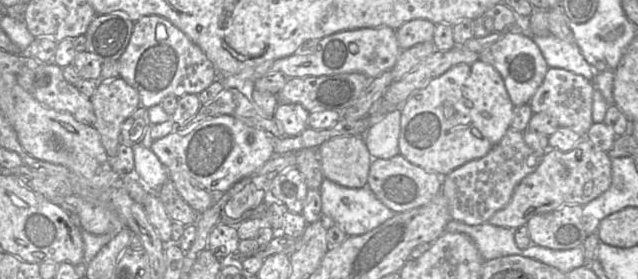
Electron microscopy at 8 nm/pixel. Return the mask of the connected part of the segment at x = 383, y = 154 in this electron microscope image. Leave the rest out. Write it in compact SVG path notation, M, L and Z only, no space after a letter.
M402 105L378 118L363 136L372 159L390 159L399 154Z

